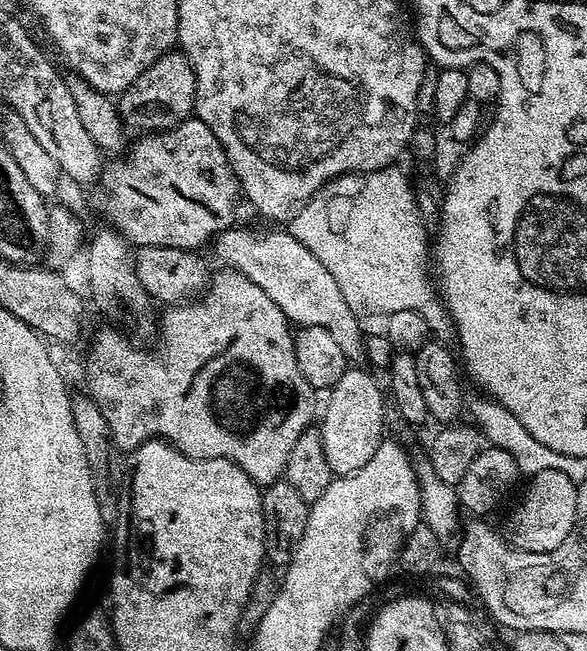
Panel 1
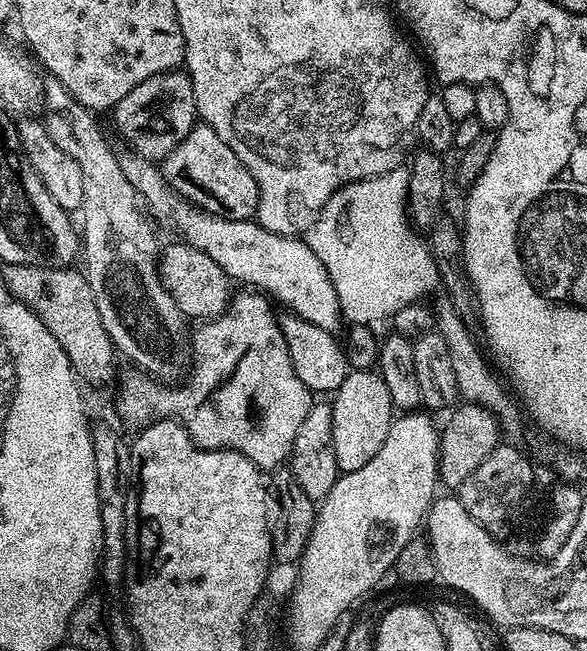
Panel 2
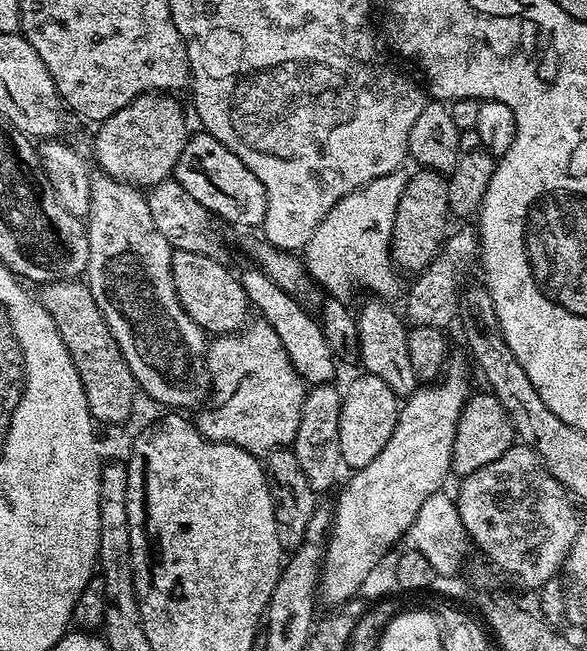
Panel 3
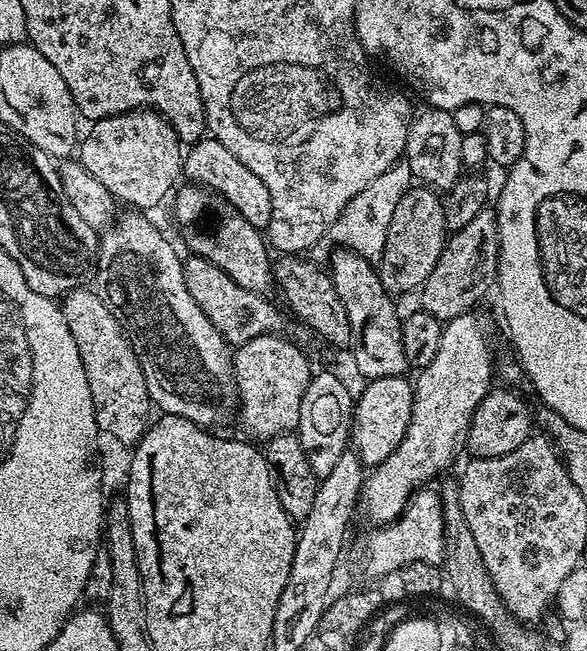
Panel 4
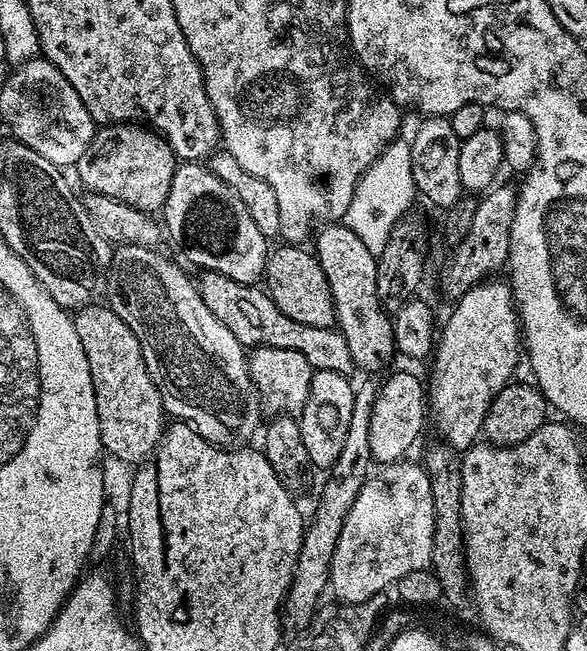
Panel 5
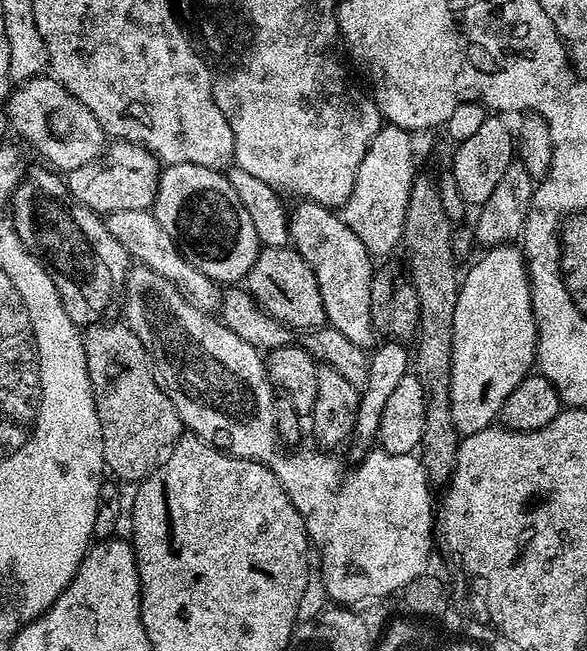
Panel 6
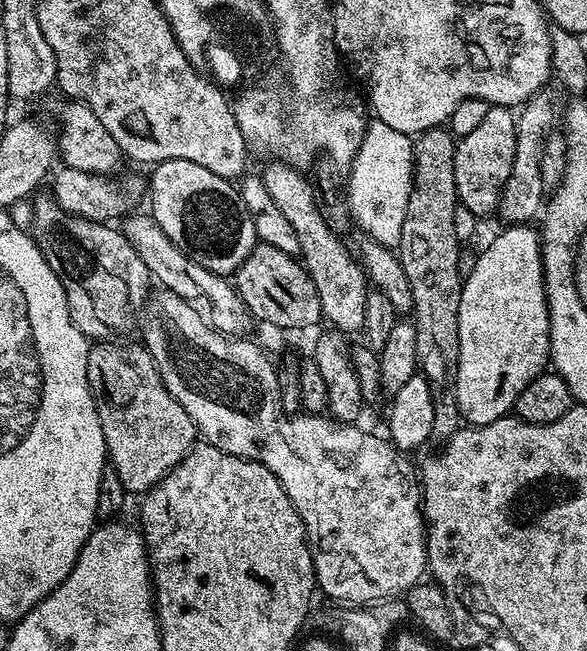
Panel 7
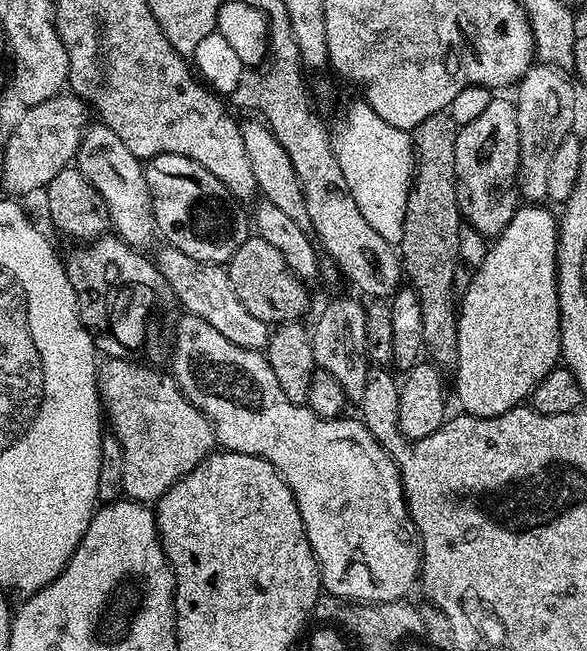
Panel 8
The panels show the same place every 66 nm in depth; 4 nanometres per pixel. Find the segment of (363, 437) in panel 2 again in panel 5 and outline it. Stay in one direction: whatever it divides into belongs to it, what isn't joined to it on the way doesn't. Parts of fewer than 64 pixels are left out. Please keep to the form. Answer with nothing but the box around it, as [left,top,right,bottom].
[370,372,426,465]

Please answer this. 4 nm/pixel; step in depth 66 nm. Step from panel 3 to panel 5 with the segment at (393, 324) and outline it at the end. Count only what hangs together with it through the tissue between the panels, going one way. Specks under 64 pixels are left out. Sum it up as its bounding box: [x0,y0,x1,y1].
[314,222,397,372]

